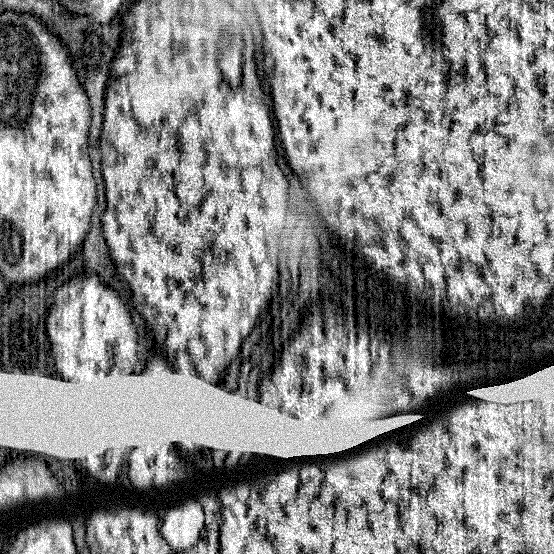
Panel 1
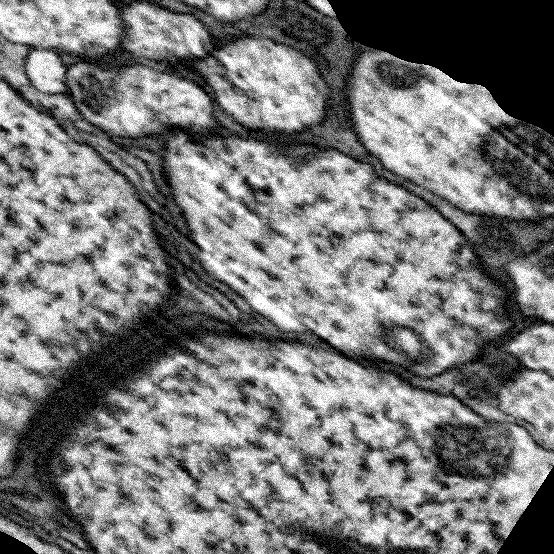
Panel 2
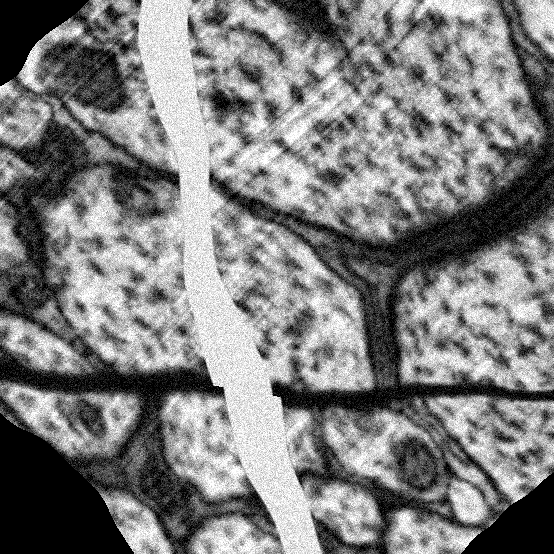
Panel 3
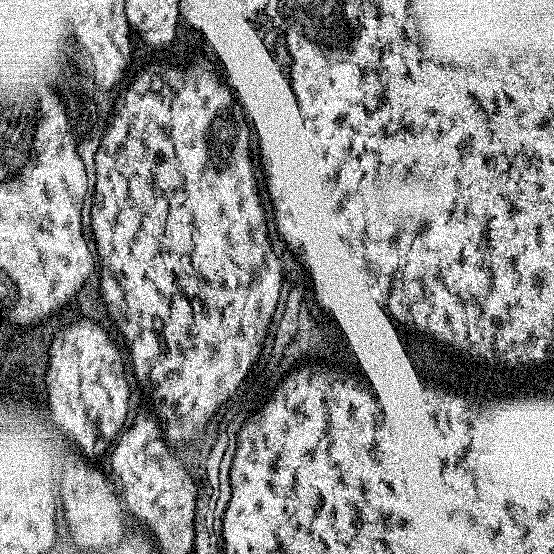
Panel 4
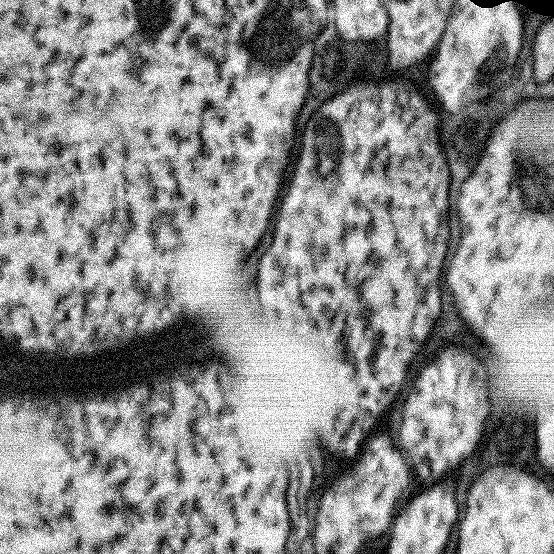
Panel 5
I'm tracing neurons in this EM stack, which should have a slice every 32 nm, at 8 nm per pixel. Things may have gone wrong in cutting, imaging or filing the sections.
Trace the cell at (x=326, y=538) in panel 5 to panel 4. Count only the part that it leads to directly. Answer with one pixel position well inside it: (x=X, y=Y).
(x=157, y=488)

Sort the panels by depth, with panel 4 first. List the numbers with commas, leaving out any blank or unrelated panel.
4, 5, 1, 2, 3

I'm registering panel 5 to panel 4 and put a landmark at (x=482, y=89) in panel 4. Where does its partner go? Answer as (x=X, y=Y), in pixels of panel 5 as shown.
(x=109, y=84)

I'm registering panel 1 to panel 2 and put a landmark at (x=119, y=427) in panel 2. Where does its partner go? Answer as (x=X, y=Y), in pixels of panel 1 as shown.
(x=459, y=281)

